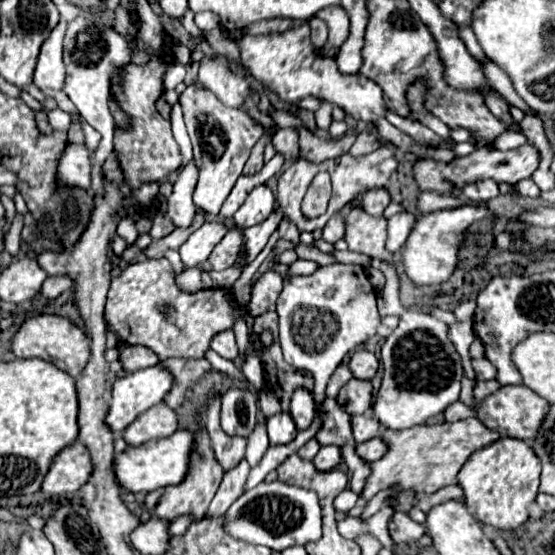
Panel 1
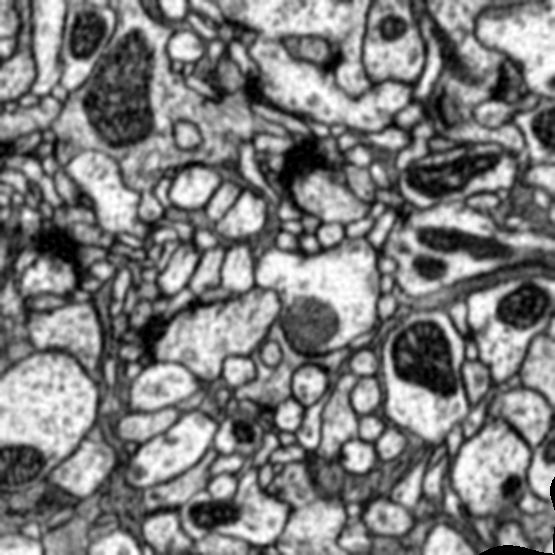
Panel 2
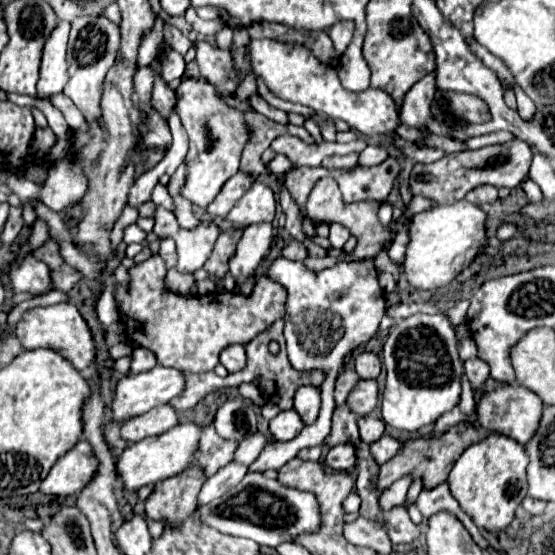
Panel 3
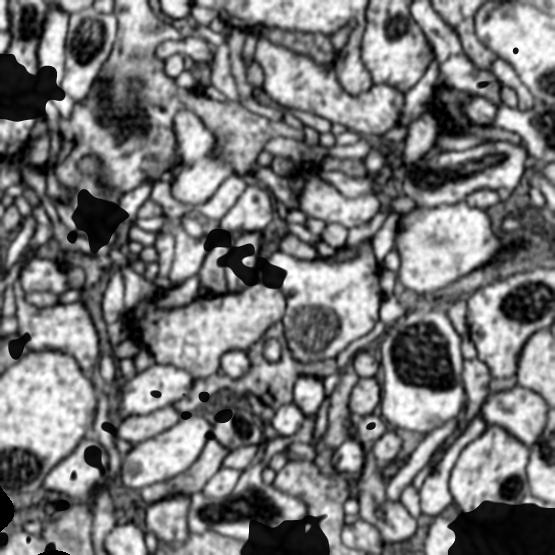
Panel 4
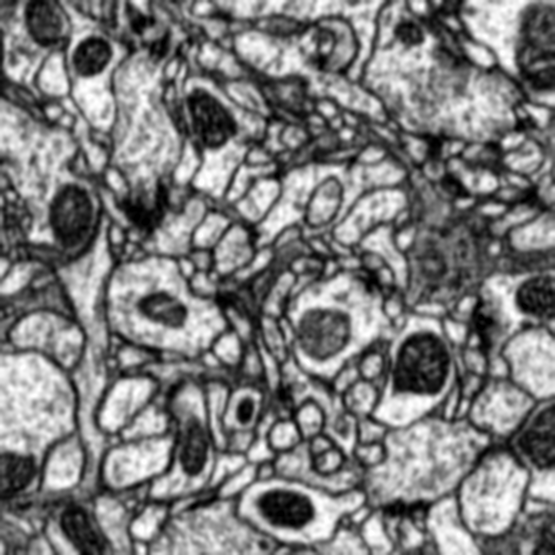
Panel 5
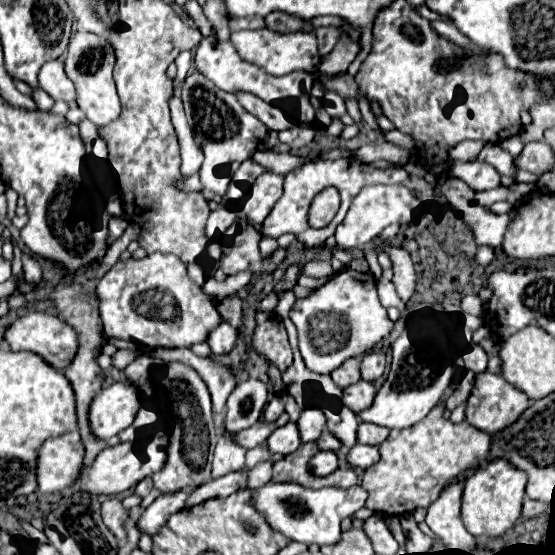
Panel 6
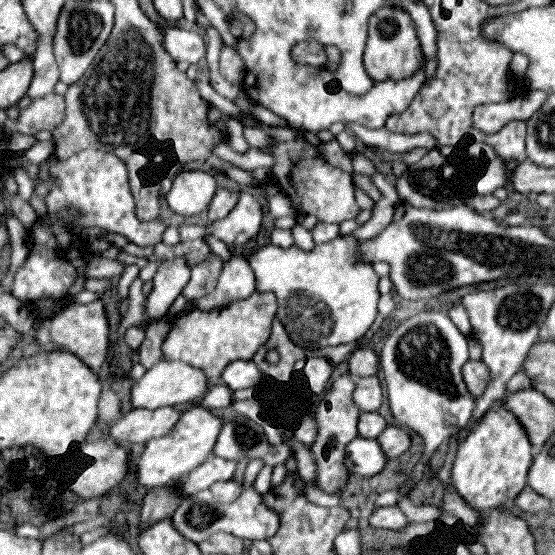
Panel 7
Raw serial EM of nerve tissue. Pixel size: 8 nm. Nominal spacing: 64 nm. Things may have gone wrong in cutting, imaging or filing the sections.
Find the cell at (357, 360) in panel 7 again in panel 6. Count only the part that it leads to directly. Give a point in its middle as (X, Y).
(372, 366)

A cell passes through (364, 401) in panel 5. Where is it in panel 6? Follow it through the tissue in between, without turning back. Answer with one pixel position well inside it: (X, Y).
(358, 397)

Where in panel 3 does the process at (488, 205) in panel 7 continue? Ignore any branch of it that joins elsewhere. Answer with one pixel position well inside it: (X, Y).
(488, 195)

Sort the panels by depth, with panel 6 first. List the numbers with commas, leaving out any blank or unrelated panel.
6, 5, 1, 3, 4, 2, 7

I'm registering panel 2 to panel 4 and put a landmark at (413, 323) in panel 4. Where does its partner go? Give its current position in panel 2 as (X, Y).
(413, 323)

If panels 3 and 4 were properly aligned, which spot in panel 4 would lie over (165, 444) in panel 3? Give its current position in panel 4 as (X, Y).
(165, 444)

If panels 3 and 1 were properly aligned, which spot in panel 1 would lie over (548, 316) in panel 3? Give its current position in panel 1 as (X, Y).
(553, 321)

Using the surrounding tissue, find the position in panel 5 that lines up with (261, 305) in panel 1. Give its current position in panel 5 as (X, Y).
(268, 311)

